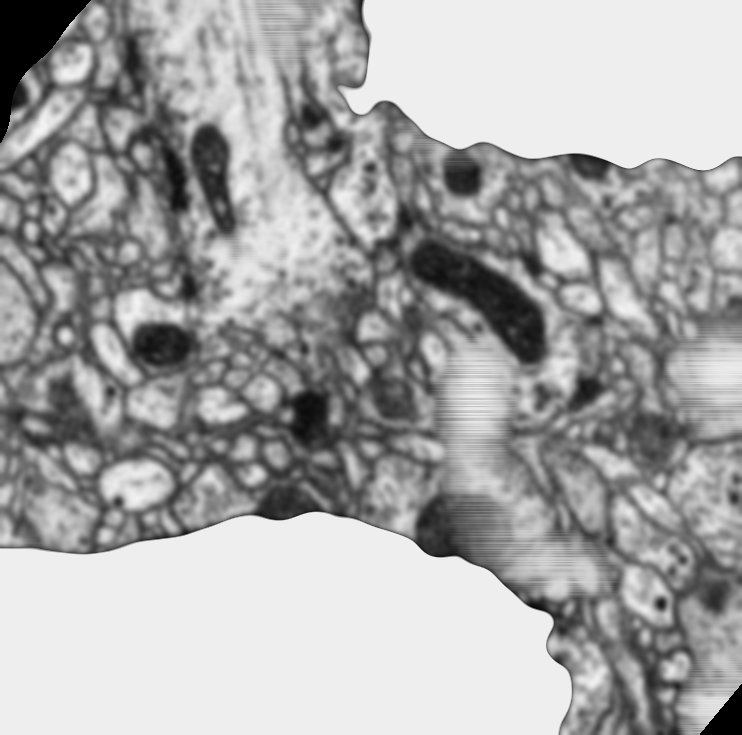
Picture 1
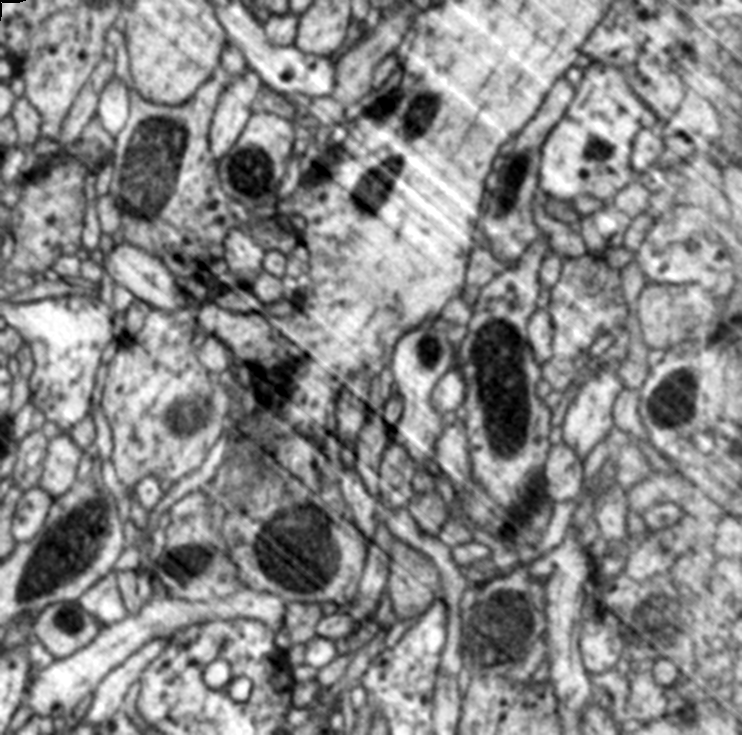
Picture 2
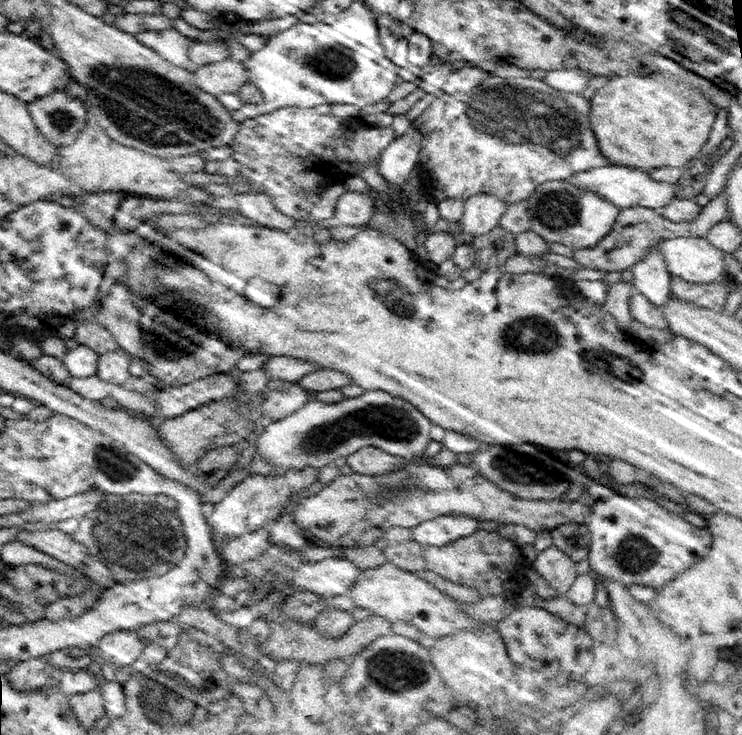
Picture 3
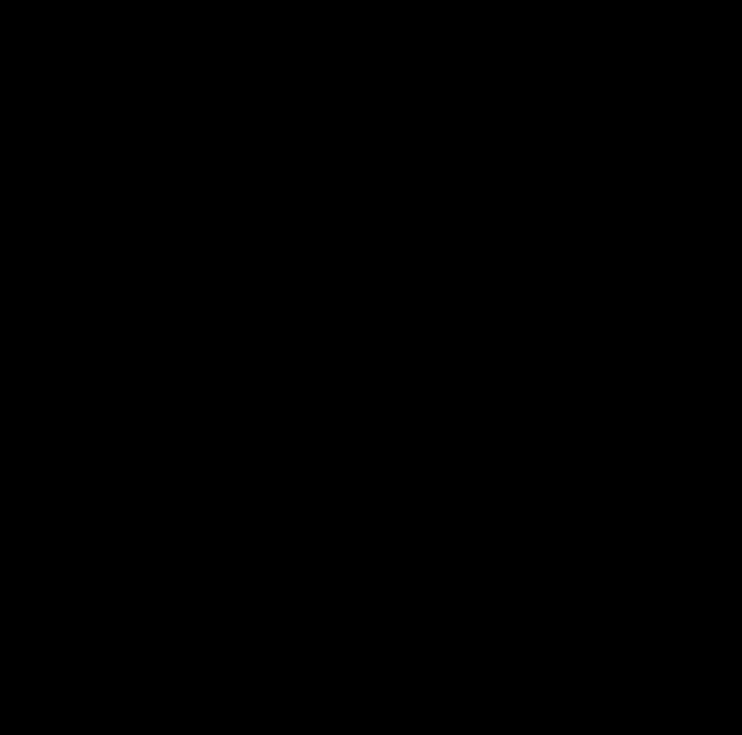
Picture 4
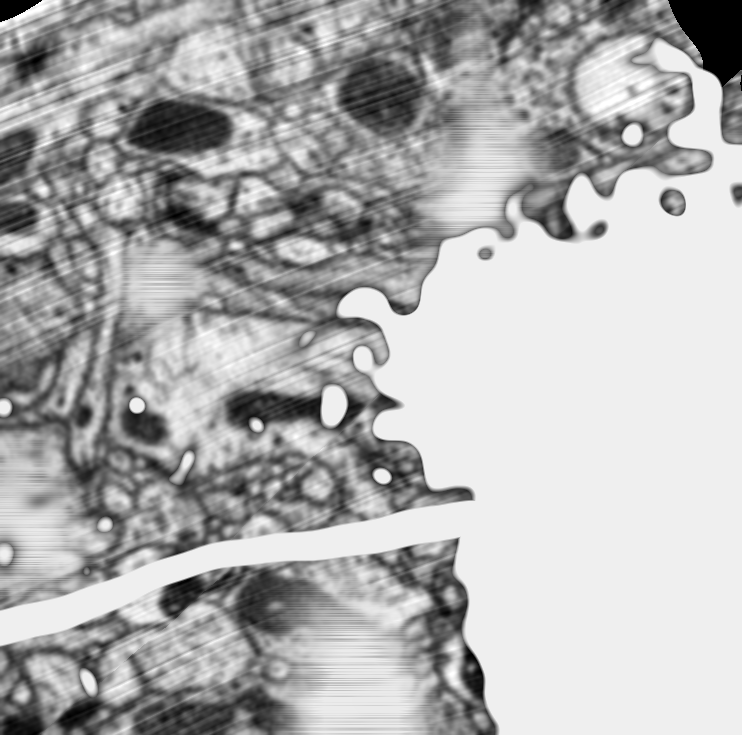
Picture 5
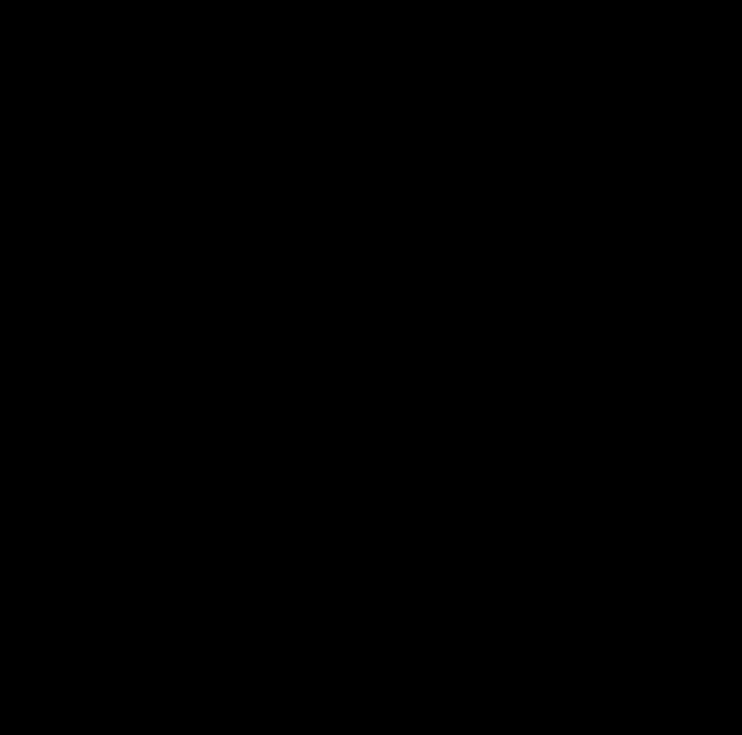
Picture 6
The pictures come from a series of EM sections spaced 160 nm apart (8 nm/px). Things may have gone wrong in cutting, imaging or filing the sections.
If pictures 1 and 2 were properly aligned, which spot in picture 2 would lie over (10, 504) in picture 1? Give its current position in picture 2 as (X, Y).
(36, 177)

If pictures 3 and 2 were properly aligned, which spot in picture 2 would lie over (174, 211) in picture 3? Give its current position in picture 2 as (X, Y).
(182, 533)

